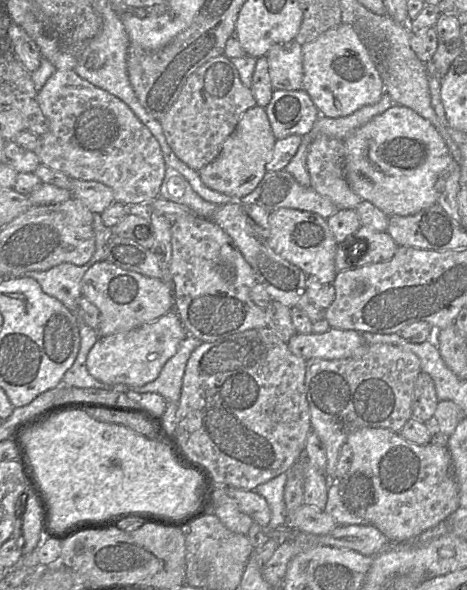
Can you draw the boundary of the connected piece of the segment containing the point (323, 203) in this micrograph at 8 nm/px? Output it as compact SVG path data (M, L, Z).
M285 169L267 171L257 187L240 198L240 203L257 204L269 212L282 207L310 211L325 219L337 211L329 198L300 185Z

